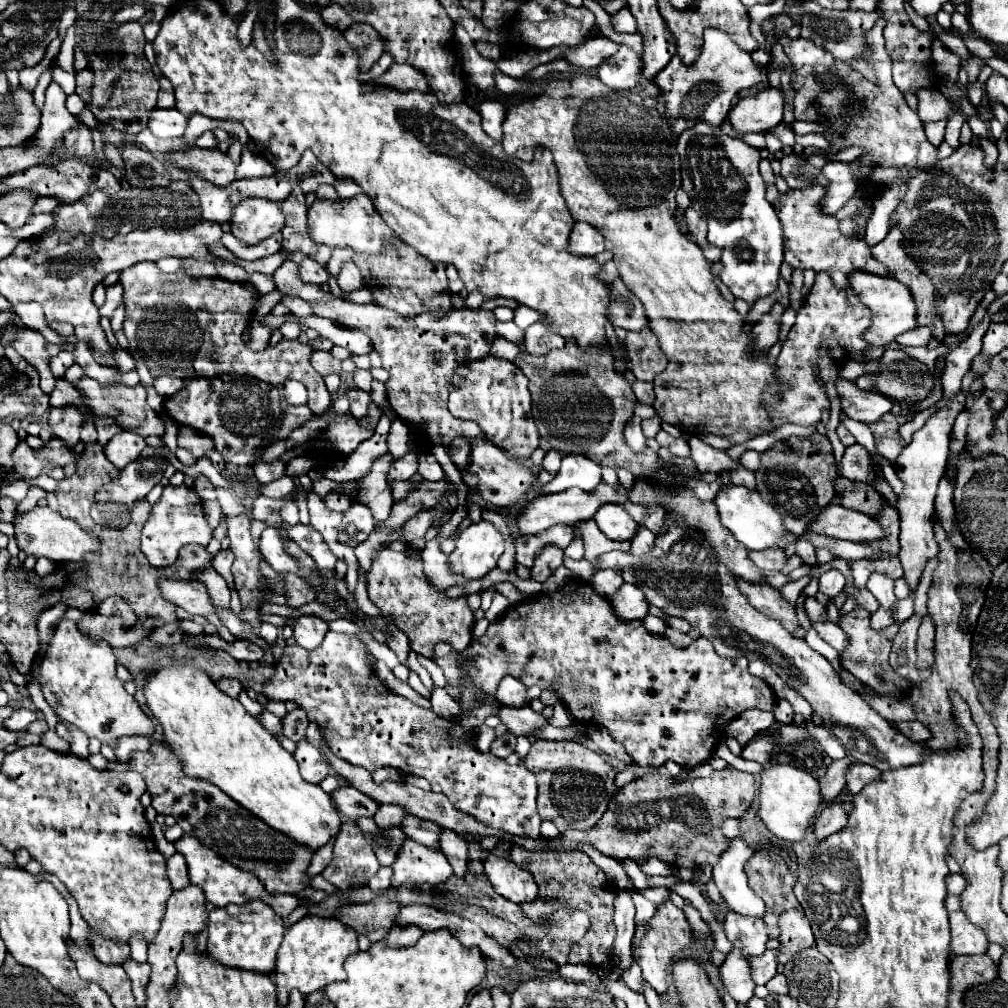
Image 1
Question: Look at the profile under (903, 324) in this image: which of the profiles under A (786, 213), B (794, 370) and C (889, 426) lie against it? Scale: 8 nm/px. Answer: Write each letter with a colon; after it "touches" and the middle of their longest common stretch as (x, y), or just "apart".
A: touches (866, 272)
B: touches (871, 312)
C: apart

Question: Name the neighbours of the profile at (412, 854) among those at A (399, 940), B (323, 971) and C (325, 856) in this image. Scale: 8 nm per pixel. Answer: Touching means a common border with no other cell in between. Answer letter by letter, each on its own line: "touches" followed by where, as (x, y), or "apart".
A: apart
B: apart
C: apart

